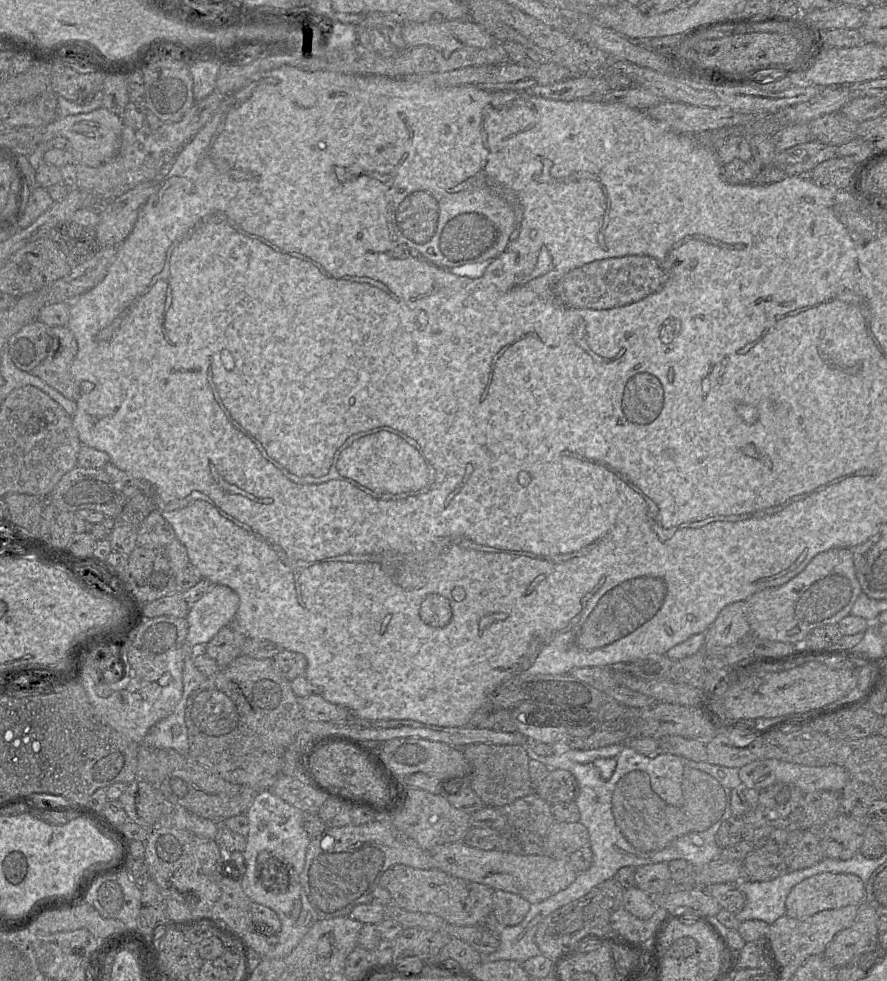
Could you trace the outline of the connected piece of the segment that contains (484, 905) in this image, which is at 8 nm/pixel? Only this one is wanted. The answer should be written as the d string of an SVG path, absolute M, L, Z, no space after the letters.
M397 864L383 873L379 886L390 893L392 904L410 912L438 916L447 924L476 926L493 911L493 889L477 882L451 876L438 868L416 869Z

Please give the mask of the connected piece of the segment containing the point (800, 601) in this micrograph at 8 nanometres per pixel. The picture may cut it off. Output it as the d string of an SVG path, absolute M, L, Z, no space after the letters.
M831 548L815 555L804 570L788 582L758 591L744 601L747 604L750 635L771 641L802 644L814 628L837 624L850 615L861 593L852 548Z

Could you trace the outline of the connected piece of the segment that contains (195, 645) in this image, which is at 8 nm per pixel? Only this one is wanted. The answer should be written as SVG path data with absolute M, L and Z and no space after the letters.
M214 585L190 606L186 620L187 647L200 651L223 627L232 623L239 607L239 596L230 587Z

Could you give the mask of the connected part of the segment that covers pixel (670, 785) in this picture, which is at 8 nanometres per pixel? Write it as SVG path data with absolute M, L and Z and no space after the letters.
M529 741L525 747L530 759L550 769L568 770L576 778L578 796L574 802L580 812L579 822L589 833L593 861L586 871L578 873L567 888L531 904L519 924L500 927L500 945L495 952L483 956L485 961L514 960L523 963L541 954L535 941L540 922L600 883L614 878L623 867L684 859L696 868L702 868L722 854L716 834L722 823L732 816L732 790L742 788L739 768L707 761L695 762L670 753L645 756L625 743L590 750L563 748L548 756L534 753Z

